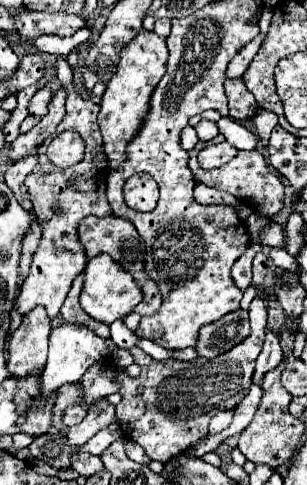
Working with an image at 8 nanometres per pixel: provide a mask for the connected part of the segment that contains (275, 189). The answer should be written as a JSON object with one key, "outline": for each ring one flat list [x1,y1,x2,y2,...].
{"outline":[[198,141,198,147,194,147,192,151,188,151,190,153,188,165,190,165,196,181,202,181,204,185,220,189,220,191,228,191,238,201,250,205,256,213,266,215,270,219,276,217,282,211,282,207,284,207,284,185,282,185,280,177,268,167,268,163,266,163,266,159,264,159,262,153,258,153,258,151,238,151,238,155,230,163,226,163,226,165,222,165,218,169,206,171,206,169,198,167,198,159,196,159,198,151,202,151,206,145,208,143]]}

